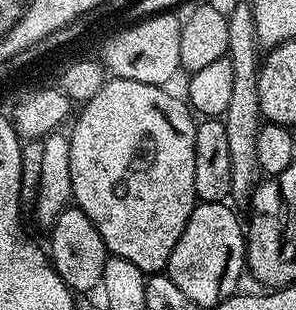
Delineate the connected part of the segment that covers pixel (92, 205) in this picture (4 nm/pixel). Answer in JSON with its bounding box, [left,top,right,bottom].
[68,78,198,273]

